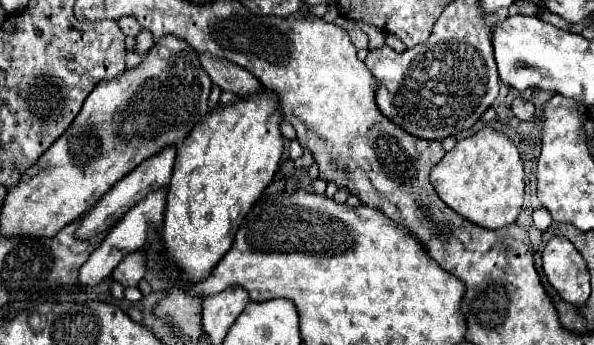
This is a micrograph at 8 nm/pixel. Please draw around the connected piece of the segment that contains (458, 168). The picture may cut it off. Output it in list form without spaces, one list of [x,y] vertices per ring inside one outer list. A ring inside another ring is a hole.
[[[492,127],[480,129],[448,151],[430,171],[430,183],[442,201],[468,221],[496,229],[516,221],[524,197],[524,167],[514,143]]]

